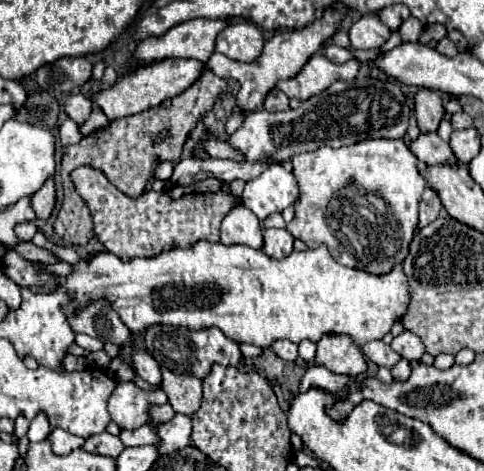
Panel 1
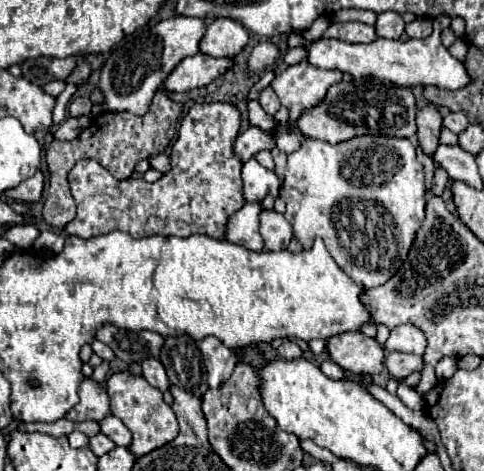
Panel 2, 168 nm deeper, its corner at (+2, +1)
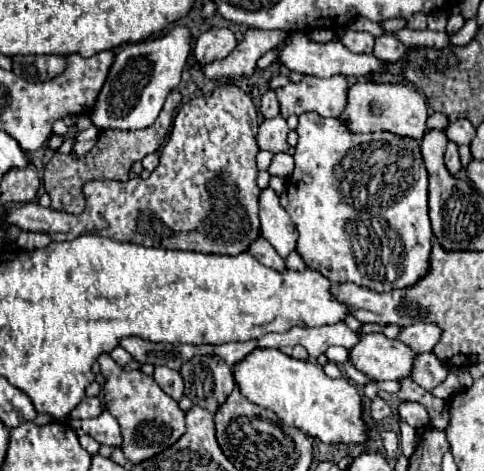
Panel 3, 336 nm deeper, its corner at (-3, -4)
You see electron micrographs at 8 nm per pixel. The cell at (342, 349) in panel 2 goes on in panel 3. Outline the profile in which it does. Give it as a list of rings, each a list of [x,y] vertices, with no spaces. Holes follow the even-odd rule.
[[[382,334],[360,336],[360,342],[350,348],[350,362],[354,364],[354,368],[364,372],[372,380],[408,378],[412,360],[414,352],[406,344],[388,340]]]

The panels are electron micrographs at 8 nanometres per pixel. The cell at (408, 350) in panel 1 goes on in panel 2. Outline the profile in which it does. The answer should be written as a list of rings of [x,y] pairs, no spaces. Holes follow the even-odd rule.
[[[399,325],[391,329],[389,339],[385,341],[387,351],[401,351],[401,353],[415,353],[415,355],[423,355],[425,345],[427,345],[425,335],[415,325]]]

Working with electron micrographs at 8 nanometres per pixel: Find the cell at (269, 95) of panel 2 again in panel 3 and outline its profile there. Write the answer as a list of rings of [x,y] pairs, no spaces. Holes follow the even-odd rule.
[[[268,90],[264,96],[262,96],[262,104],[260,104],[260,112],[264,114],[264,118],[276,118],[280,114],[280,104],[278,104],[278,98],[272,90]]]

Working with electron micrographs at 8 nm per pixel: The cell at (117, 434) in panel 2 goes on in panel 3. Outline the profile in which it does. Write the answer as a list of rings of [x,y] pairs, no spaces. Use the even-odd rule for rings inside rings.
[[[102,412],[96,418],[88,420],[70,420],[70,426],[76,430],[78,436],[92,436],[98,444],[108,444],[108,446],[122,446],[122,430],[116,418],[110,412]]]

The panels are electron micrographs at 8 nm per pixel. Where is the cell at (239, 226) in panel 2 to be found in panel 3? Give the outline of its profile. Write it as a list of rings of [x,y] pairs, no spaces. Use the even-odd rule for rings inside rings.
[[[258,236],[256,242],[250,244],[248,252],[250,252],[260,264],[264,264],[264,266],[268,266],[268,268],[274,268],[274,270],[286,270],[284,260],[276,254],[276,250],[268,244],[268,240],[266,240],[264,236]]]

